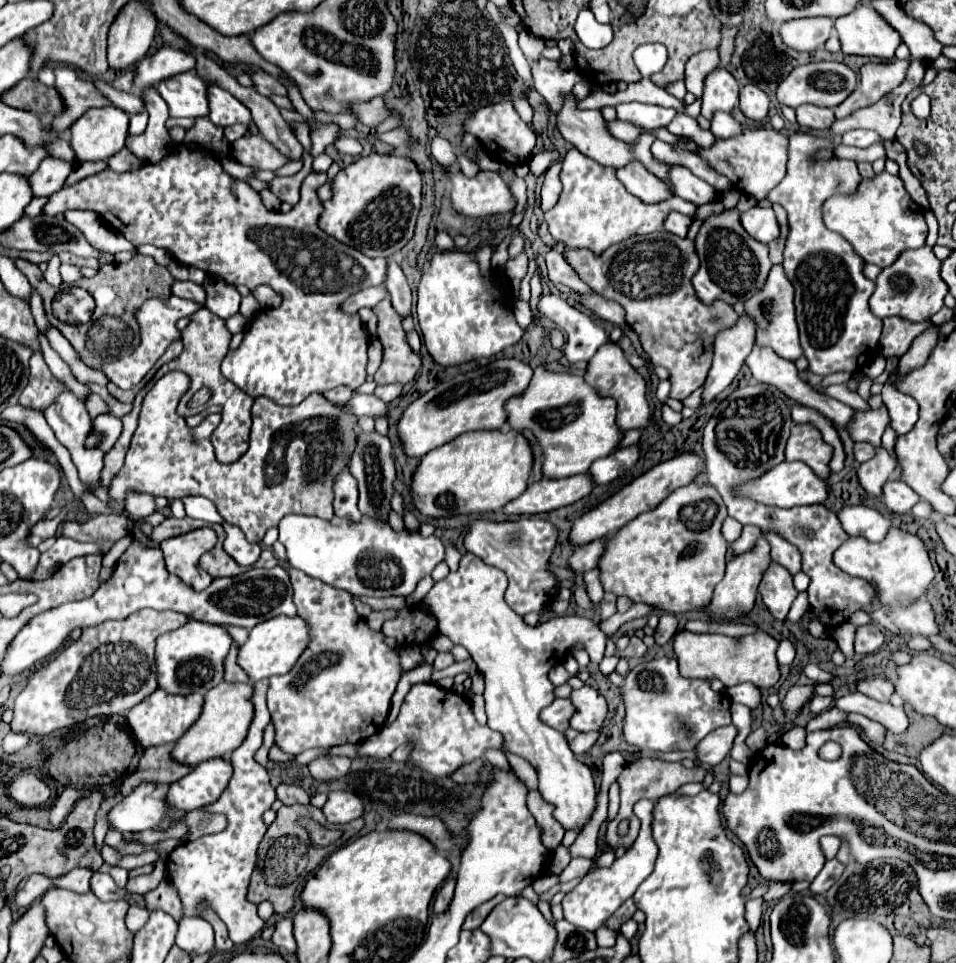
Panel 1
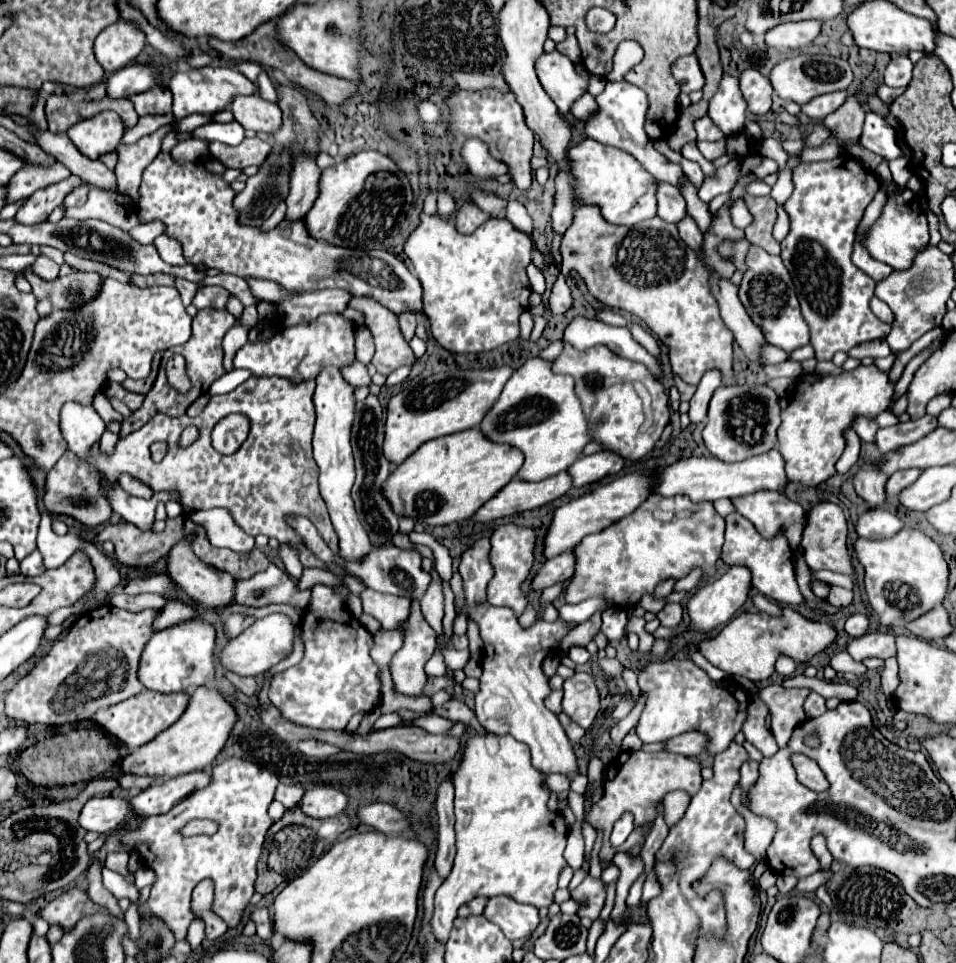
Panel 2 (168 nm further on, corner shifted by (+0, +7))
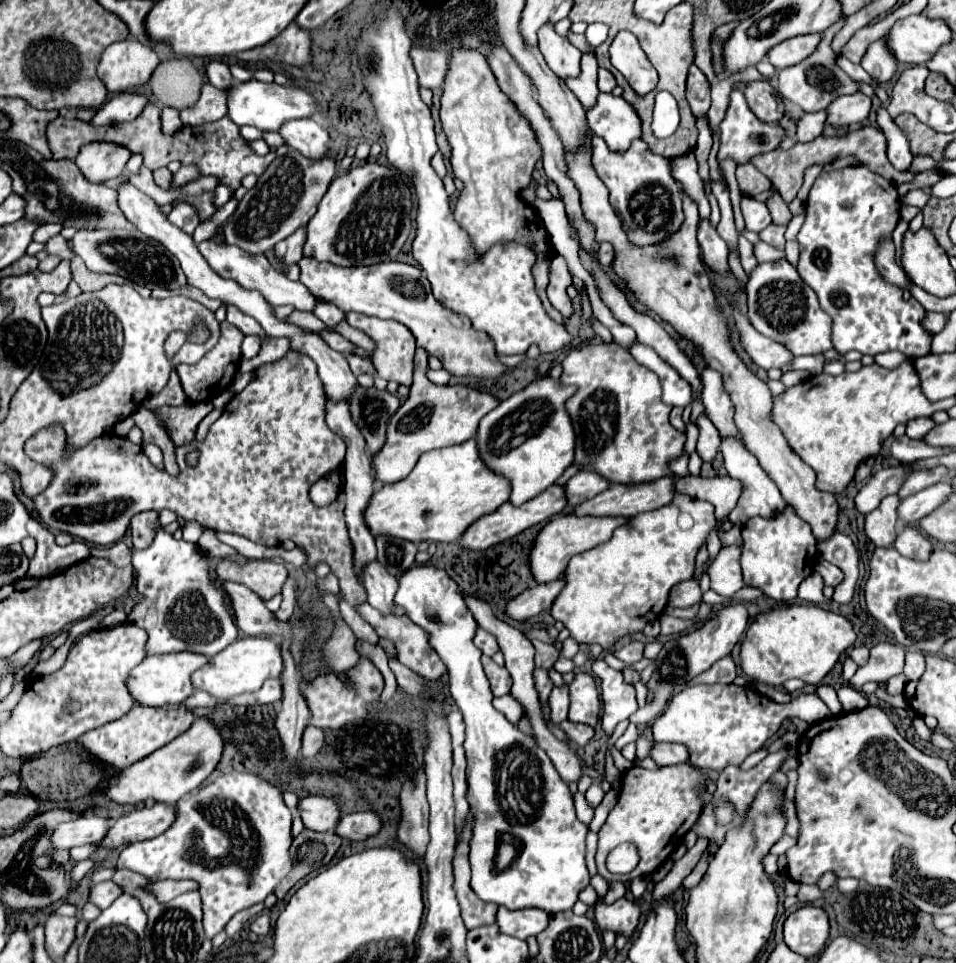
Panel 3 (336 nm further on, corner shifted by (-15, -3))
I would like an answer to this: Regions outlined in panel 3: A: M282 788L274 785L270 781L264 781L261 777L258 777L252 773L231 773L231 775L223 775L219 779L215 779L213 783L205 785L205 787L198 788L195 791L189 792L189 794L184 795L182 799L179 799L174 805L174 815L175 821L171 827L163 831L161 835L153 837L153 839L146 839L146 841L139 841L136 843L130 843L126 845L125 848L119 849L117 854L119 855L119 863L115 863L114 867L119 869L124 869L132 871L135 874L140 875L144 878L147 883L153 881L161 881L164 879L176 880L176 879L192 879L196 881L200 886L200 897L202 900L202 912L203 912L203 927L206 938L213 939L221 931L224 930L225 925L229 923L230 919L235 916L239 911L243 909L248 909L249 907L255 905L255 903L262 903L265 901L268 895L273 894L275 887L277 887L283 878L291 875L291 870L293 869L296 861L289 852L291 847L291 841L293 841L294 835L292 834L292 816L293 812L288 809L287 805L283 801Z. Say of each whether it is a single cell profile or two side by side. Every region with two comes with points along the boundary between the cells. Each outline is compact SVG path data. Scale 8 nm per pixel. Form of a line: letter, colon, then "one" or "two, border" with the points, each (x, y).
A: one

